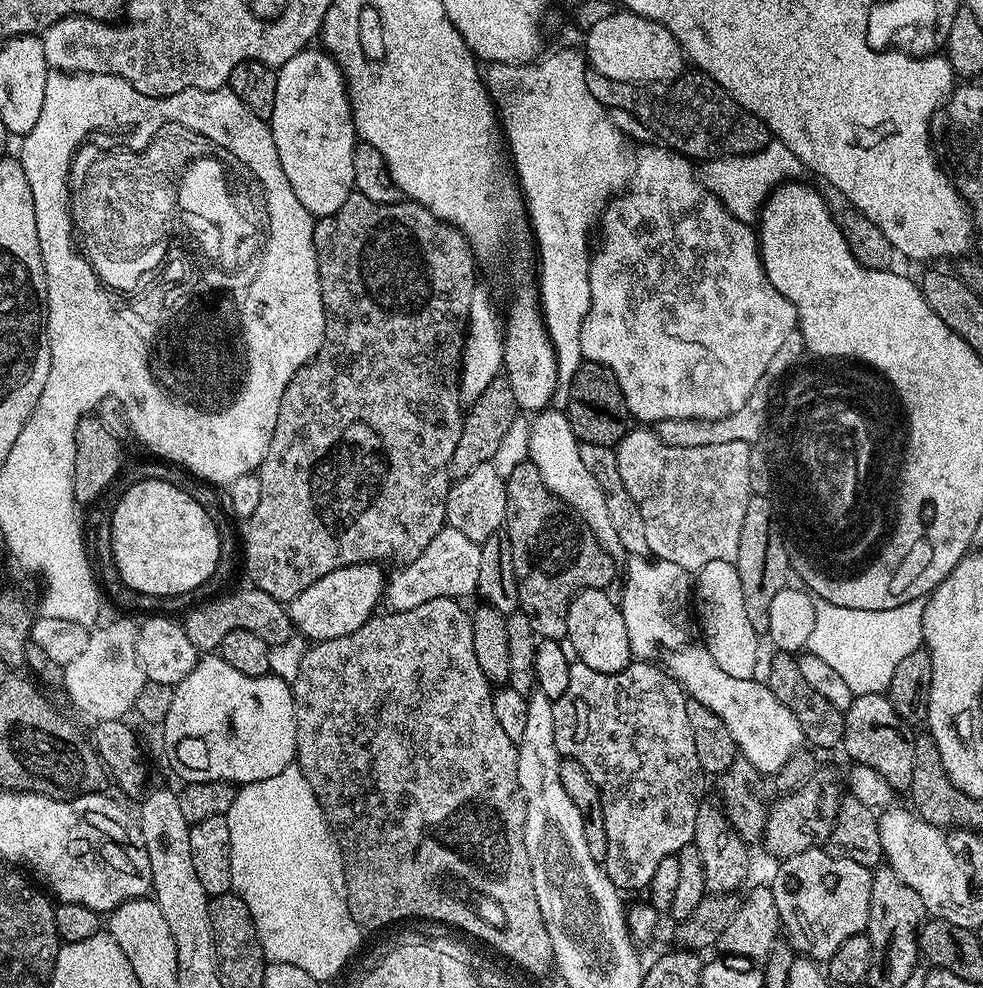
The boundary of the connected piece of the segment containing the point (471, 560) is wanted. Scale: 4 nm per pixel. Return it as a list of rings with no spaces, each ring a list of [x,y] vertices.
[[[445,527],[409,564],[397,567],[396,573],[386,580],[386,604],[394,612],[414,610],[414,606],[422,606],[422,602],[430,602],[430,598],[465,598],[476,592],[478,582],[480,545],[470,542],[466,534],[458,534],[458,530]]]

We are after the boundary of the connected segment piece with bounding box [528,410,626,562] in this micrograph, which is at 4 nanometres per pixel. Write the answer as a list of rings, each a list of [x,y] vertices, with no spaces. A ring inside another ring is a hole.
[[[552,411],[537,412],[531,417],[528,459],[534,466],[538,466],[538,474],[542,474],[544,485],[562,502],[566,502],[566,506],[573,508],[582,518],[582,522],[586,522],[606,554],[610,554],[617,562],[623,561],[626,553],[622,538],[618,538],[618,533],[614,530],[614,521],[611,520],[610,509],[606,506],[606,494],[602,486],[598,486],[594,474],[590,474],[590,470],[586,470],[586,465],[582,463],[581,443],[576,439],[567,415],[563,411]]]

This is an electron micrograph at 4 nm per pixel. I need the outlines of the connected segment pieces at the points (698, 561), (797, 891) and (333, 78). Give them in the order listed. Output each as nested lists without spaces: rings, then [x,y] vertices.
[[[636,426],[629,430],[615,445],[618,458],[618,474],[622,474],[622,486],[634,498],[646,522],[646,544],[649,553],[657,560],[674,562],[690,574],[700,571],[706,562],[736,561],[738,538],[742,538],[742,518],[746,518],[746,506],[753,496],[750,482],[751,447],[747,440],[724,440],[721,444],[709,442],[706,446],[668,446],[648,426]]]
[[[820,846],[783,857],[779,864],[780,869],[770,881],[770,887],[793,953],[826,962],[846,938],[854,938],[867,929],[873,869],[846,858],[834,858]]]
[[[309,46],[303,52],[294,54],[294,58],[290,58],[290,62],[286,62],[278,69],[276,77],[278,78],[278,90],[274,93],[274,114],[270,121],[270,127],[274,146],[278,150],[278,162],[282,162],[282,170],[286,174],[286,182],[290,182],[290,190],[294,190],[294,194],[298,194],[298,202],[302,202],[302,206],[306,206],[306,210],[310,210],[313,217],[319,218],[334,214],[334,210],[338,210],[338,206],[342,206],[342,202],[346,202],[346,198],[350,198],[350,194],[356,186],[354,182],[354,150],[358,143],[358,137],[352,121],[352,107],[348,101],[348,85],[344,83],[344,76],[340,73],[340,68],[336,65],[335,60],[316,46]]]

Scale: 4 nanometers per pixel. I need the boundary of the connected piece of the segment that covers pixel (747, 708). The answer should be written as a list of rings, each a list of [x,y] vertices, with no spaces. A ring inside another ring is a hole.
[[[692,647],[669,651],[667,671],[691,699],[706,706],[706,710],[714,710],[714,714],[726,722],[726,730],[730,730],[730,738],[734,738],[739,755],[749,760],[757,772],[775,774],[783,770],[805,743],[798,718],[794,718],[794,714],[774,698],[767,683],[760,681],[759,684],[756,678],[733,678],[718,666],[718,662],[714,662],[714,658],[710,658],[707,648]]]

